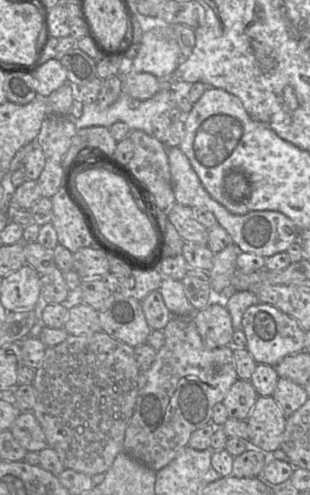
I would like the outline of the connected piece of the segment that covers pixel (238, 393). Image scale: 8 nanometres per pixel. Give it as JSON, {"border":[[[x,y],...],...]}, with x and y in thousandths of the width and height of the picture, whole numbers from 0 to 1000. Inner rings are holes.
{"border":[[[768,766],[739,786],[716,816],[742,844],[794,851],[832,802],[803,768]]]}

